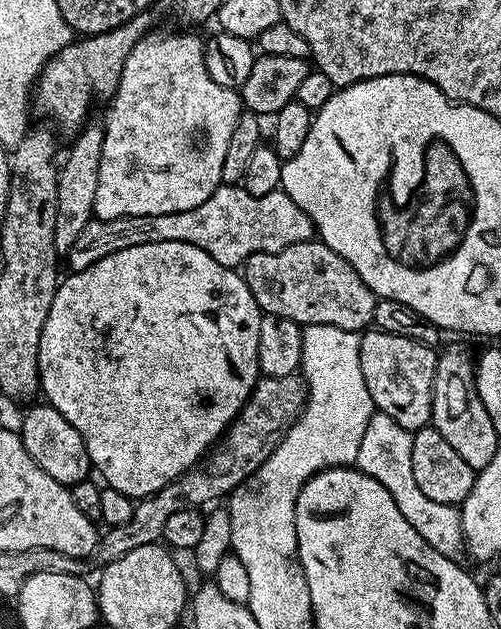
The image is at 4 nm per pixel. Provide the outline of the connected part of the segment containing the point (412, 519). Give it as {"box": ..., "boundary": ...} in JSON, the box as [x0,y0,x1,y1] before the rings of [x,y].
{"box":[357,412,464,560],"boundary":[[[375,412],[372,420],[368,420],[368,428],[364,431],[364,440],[360,440],[357,469],[372,476],[372,480],[380,480],[380,484],[384,484],[384,488],[388,488],[388,492],[392,492],[392,500],[396,500],[396,508],[400,508],[400,512],[404,512],[404,520],[408,520],[408,524],[412,524],[412,528],[416,528],[416,532],[420,532],[420,536],[424,536],[424,540],[428,540],[428,544],[432,544],[432,548],[436,548],[436,552],[440,552],[440,556],[448,556],[455,560],[461,559],[464,554],[462,511],[458,506],[449,506],[440,504],[436,500],[428,500],[428,496],[424,496],[424,492],[420,492],[420,484],[416,484],[416,476],[412,476],[413,439],[413,433],[400,428],[400,424],[396,424],[396,420],[392,420],[392,416]]]}

